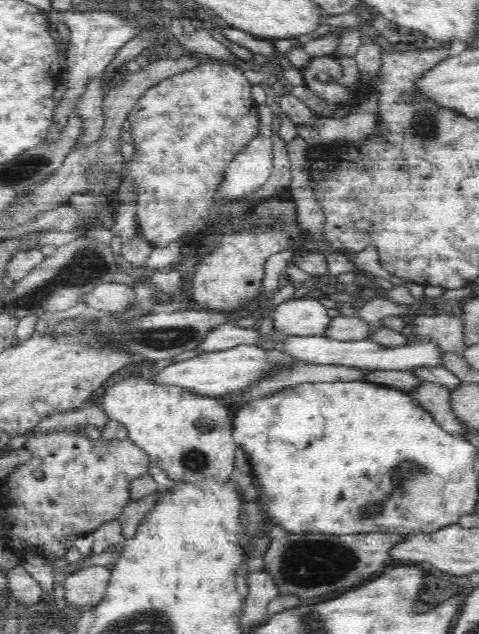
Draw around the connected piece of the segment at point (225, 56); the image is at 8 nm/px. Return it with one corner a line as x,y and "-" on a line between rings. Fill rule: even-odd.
174,20
171,31
179,41
179,45
185,47
190,52
198,51
199,53
205,53
209,57
217,57
220,61
227,62
228,64
238,59
232,51
217,41
205,29
196,30
191,34
185,34
183,33
181,23

